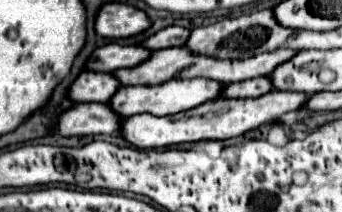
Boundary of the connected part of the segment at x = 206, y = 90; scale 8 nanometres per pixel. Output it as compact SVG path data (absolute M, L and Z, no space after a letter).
M194 77L194 79L172 79L168 83L160 83L156 87L120 87L118 93L112 97L110 105L116 109L122 117L132 117L138 113L152 113L152 115L174 115L180 111L194 109L206 101L214 101L222 95L224 83L204 79L204 77Z

